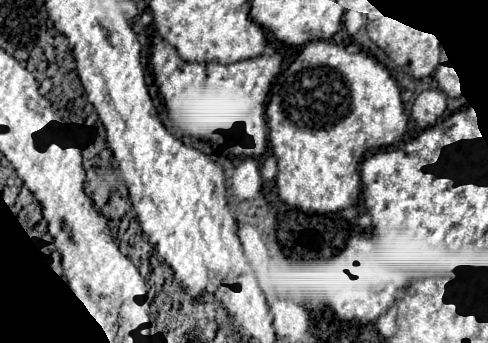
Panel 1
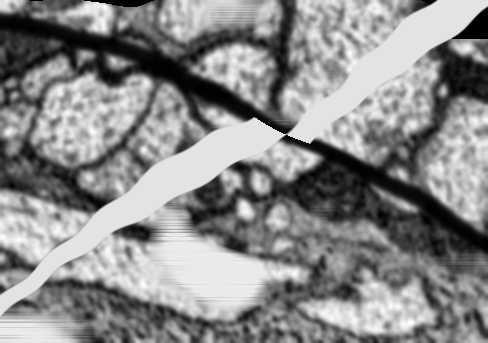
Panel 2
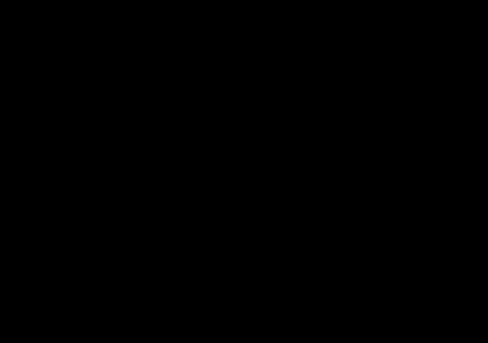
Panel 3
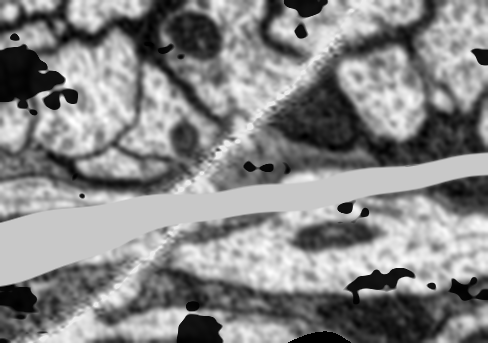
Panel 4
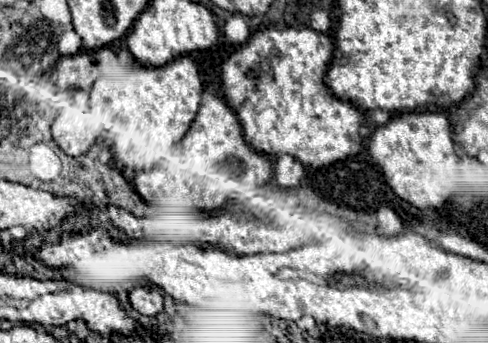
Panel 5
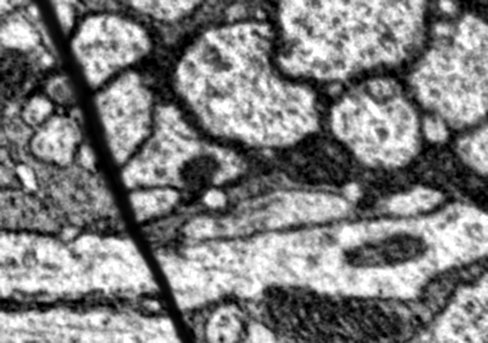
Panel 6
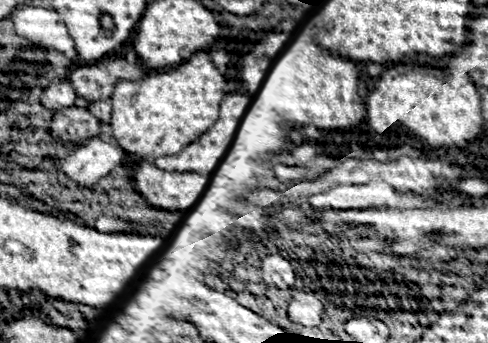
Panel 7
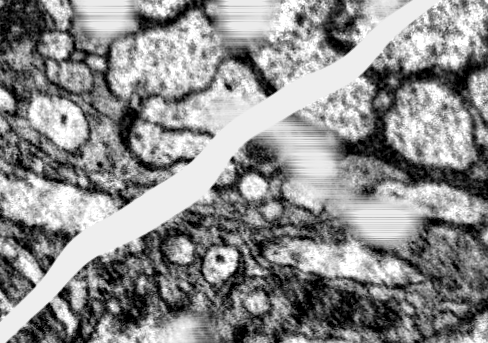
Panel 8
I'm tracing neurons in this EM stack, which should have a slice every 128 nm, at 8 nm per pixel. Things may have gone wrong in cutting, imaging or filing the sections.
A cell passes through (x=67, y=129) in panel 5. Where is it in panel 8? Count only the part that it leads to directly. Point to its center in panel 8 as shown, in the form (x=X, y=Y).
(x=71, y=76)

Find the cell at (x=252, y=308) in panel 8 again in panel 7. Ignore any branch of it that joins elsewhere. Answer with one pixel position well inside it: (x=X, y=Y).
(x=279, y=273)

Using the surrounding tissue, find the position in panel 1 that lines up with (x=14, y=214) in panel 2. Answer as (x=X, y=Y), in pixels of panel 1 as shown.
(x=99, y=13)

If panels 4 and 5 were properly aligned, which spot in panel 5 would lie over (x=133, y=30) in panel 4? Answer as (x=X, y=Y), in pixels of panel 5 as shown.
(x=191, y=69)

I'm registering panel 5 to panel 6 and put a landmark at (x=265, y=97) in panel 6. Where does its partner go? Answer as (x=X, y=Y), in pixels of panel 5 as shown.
(x=313, y=106)

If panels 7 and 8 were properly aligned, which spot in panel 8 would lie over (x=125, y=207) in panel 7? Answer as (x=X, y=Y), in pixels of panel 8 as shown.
(x=110, y=167)

